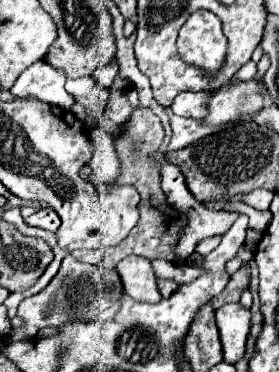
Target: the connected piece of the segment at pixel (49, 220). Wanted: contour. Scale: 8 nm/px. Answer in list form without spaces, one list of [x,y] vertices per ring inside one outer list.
[[[44,206],[36,214],[28,216],[26,218],[26,224],[36,226],[36,228],[44,228],[44,230],[50,230],[50,232],[56,232],[58,226],[60,226],[60,218],[58,218],[58,214],[52,208]]]

